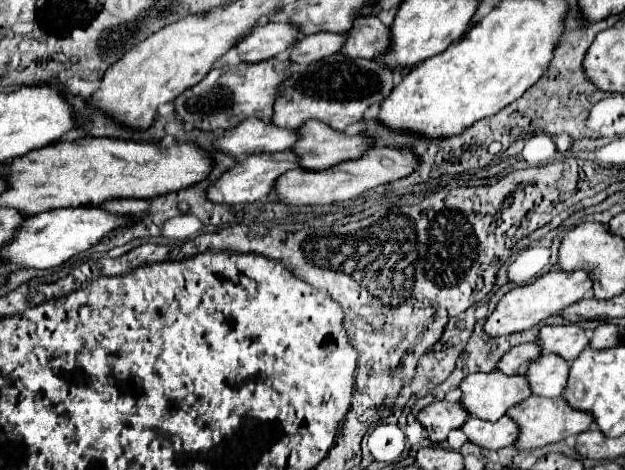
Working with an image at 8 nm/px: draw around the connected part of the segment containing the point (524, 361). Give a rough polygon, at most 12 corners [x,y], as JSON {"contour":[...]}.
{"contour":[[536,342],[514,346],[496,370],[524,374],[524,368],[540,356]]}

